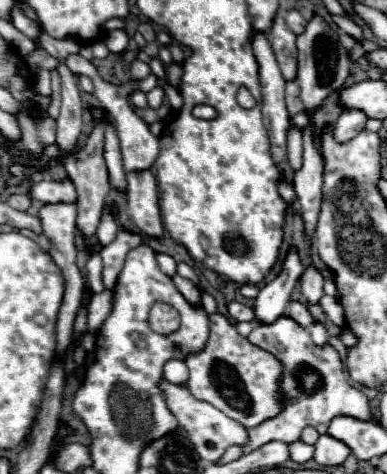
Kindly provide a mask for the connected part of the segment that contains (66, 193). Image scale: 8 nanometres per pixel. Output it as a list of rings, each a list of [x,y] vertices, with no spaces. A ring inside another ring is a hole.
[[[70,178],[62,182],[36,182],[30,188],[30,198],[40,202],[76,202],[76,190]]]

